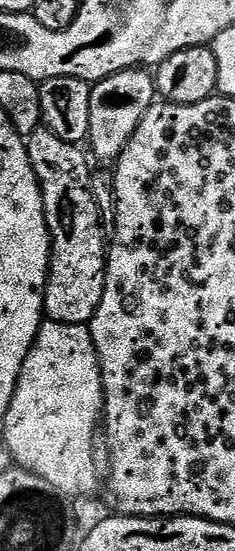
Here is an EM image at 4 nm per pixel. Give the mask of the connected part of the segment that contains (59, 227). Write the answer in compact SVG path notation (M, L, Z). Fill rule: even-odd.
M45 128L29 134L25 144L42 189L50 229L50 275L46 281L44 314L51 322L84 326L94 319L104 296L108 253L108 238L102 235L102 217L90 187L91 159L81 145L60 140L60 136Z

